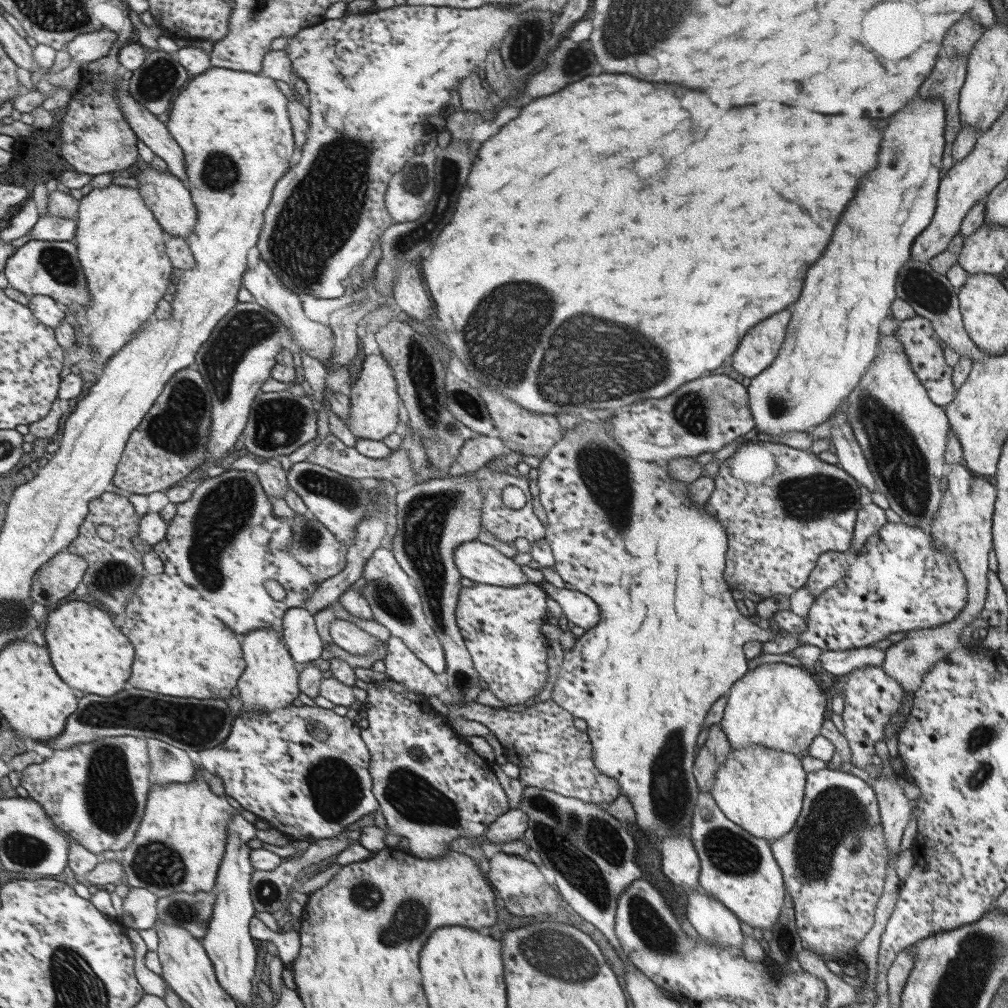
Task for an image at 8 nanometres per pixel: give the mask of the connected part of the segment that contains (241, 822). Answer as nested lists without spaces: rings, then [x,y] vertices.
[[[237,814],[231,821],[229,849],[217,880],[218,900],[215,917],[210,924],[208,936],[203,940],[217,966],[217,975],[222,986],[244,1004],[252,1004],[256,1000],[256,994],[252,990],[254,978],[258,976],[258,946],[254,942],[252,920],[258,914],[253,899],[253,878],[257,868],[253,865],[253,850],[248,846],[248,842],[258,838],[258,829],[261,825],[246,820],[241,814]]]

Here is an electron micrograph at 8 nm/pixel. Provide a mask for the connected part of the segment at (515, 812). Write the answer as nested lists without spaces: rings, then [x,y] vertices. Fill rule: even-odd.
[[[510,809],[501,814],[492,827],[488,828],[485,835],[491,842],[506,844],[514,840],[522,839],[528,828],[529,815],[520,809]]]

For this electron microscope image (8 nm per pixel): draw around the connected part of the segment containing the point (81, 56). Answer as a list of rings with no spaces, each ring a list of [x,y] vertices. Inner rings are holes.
[[[97,30],[88,34],[81,34],[77,40],[68,44],[68,51],[73,61],[82,61],[84,66],[106,58],[114,48],[119,34],[113,30]]]

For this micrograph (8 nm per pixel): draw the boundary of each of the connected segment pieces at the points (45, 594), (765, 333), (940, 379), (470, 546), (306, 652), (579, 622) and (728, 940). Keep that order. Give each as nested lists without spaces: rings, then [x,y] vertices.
[[[69,550],[54,557],[40,570],[33,584],[33,597],[44,606],[60,604],[60,600],[74,594],[84,583],[89,561]]]
[[[784,310],[750,330],[748,338],[737,348],[738,354],[734,354],[734,370],[752,379],[768,369],[778,356],[791,318],[790,310]]]
[[[916,315],[914,318],[903,320],[896,324],[896,335],[904,346],[913,370],[916,371],[925,389],[929,390],[929,397],[943,408],[952,404],[956,396],[956,386],[953,382],[953,366],[946,364],[942,354],[940,340],[932,328],[933,323],[926,317]]]
[[[478,539],[458,547],[454,561],[461,575],[475,583],[503,587],[532,583],[514,560]]]
[[[292,608],[286,613],[284,638],[293,658],[299,665],[305,667],[308,662],[322,661],[322,654],[326,648],[326,642],[318,630],[316,616],[306,608]]]
[[[548,581],[543,587],[548,597],[560,604],[566,618],[576,626],[588,631],[601,622],[601,609],[589,595],[566,587],[557,588]]]
[[[702,890],[688,893],[686,918],[699,936],[703,936],[707,942],[721,944],[722,946],[737,946],[740,949],[744,944],[744,933],[740,929],[740,919],[731,910],[728,910],[722,902],[710,897]]]

